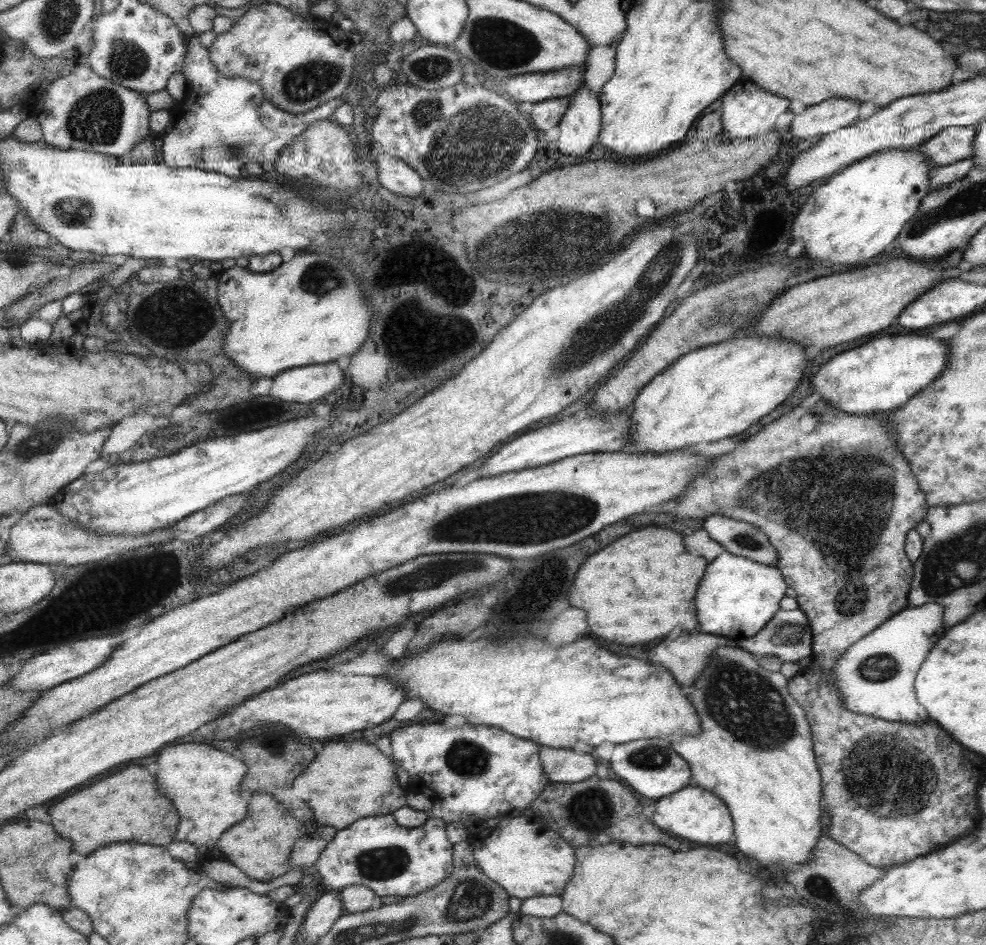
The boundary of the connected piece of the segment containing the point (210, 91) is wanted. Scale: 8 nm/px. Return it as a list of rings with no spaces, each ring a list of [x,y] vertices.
[[[199,36],[187,38],[189,54],[182,70],[187,88],[184,98],[176,104],[168,130],[161,133],[162,164],[177,168],[199,168],[241,178],[241,168],[247,162],[273,162],[282,148],[294,142],[311,123],[327,121],[333,108],[347,99],[329,100],[303,113],[291,113],[271,104],[262,87],[243,77],[223,77],[211,64],[209,49],[199,44]]]

